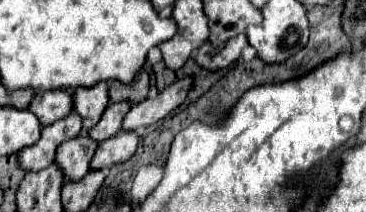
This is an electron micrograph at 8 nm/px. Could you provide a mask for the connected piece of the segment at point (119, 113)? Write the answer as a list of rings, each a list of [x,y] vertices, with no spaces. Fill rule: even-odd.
[[[120,101],[120,103],[110,103],[102,115],[102,119],[98,121],[98,125],[94,125],[94,129],[88,131],[88,135],[96,141],[104,141],[104,139],[110,139],[114,137],[120,127],[122,127],[122,121],[126,117],[126,113],[130,111],[132,103],[130,101]]]

